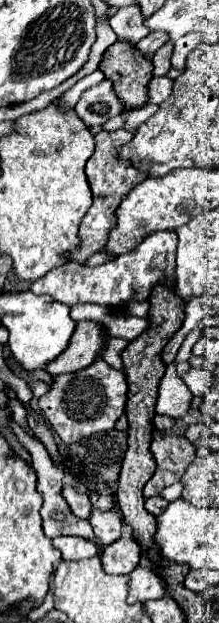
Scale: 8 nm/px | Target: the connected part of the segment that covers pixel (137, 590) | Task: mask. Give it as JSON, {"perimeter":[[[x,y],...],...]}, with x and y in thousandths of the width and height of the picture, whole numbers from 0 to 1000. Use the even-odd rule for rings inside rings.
{"perimeter":[[[653,904],[589,923],[589,929],[598,929],[598,936],[589,936],[589,955],[580,955],[589,968],[616,968],[616,965],[662,968],[680,961],[735,961],[763,952],[735,926],[717,920],[699,920]]]}

